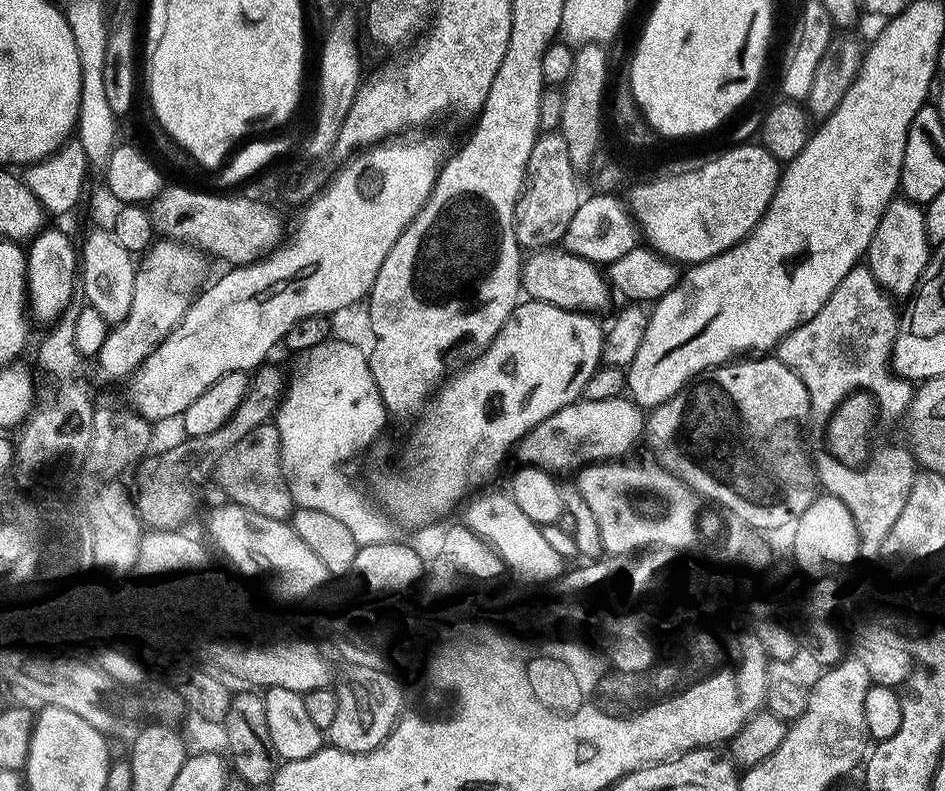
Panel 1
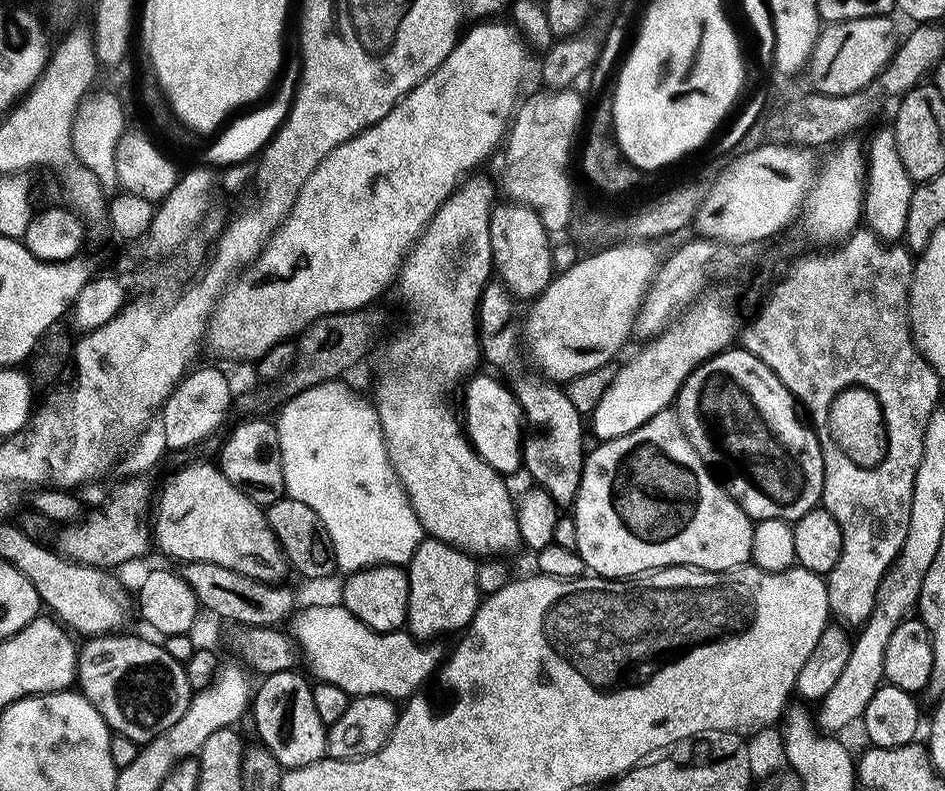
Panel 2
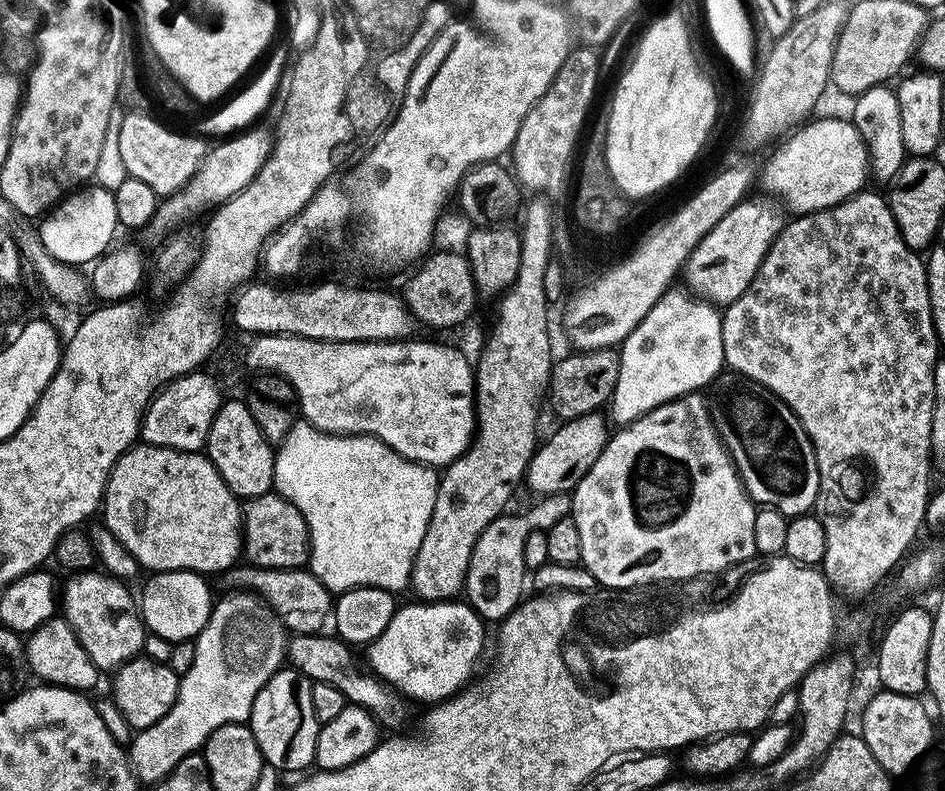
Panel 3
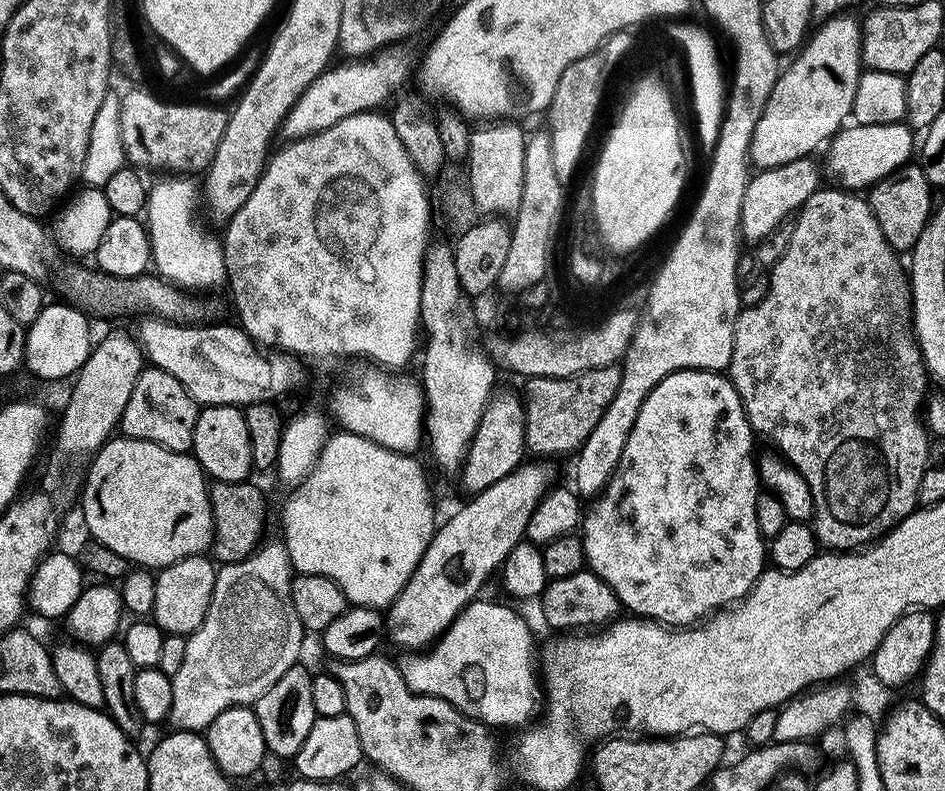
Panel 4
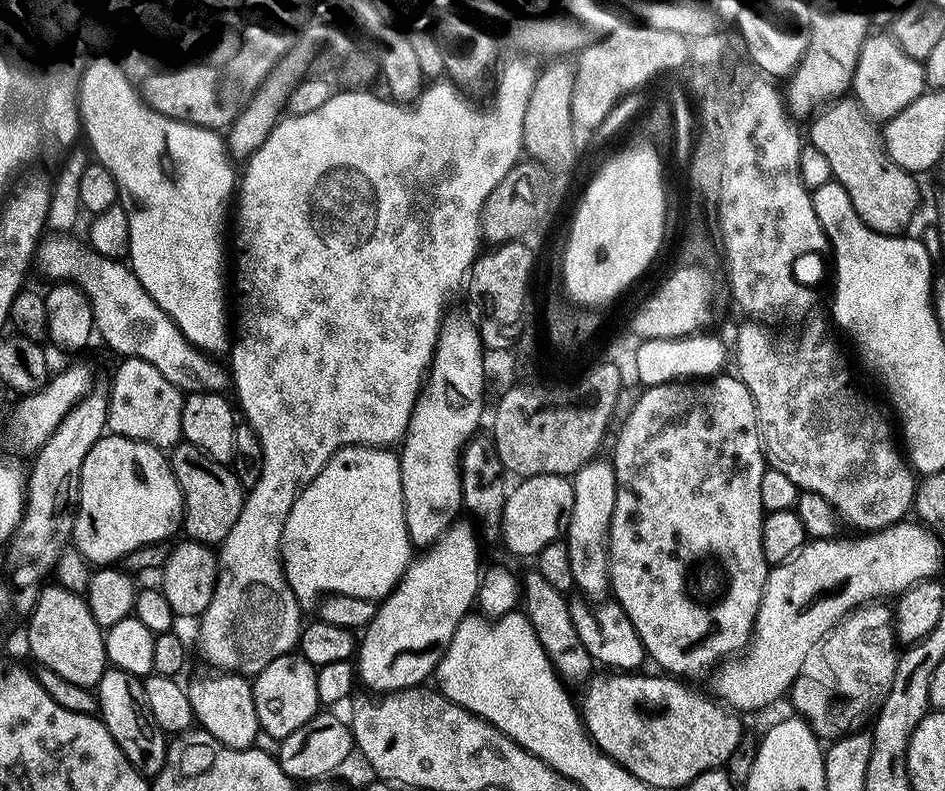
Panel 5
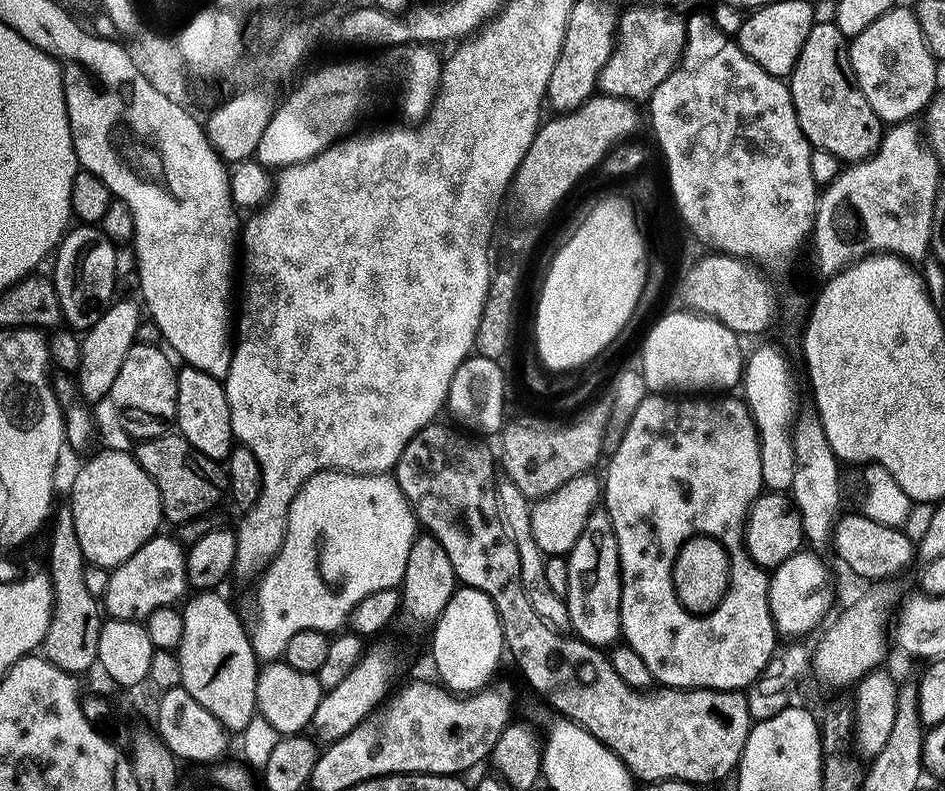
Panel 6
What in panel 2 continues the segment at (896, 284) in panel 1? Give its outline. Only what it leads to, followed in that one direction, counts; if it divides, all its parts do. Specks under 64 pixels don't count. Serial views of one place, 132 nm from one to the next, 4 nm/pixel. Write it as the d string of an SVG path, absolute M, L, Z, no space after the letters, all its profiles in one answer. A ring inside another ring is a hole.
M884 126L876 132L872 145L866 148L868 174L864 186L863 219L881 240L896 242L906 230L906 214L910 214L910 198L914 187L914 177L906 174L906 166L902 166L902 158L898 154L898 142L894 138L891 127Z

